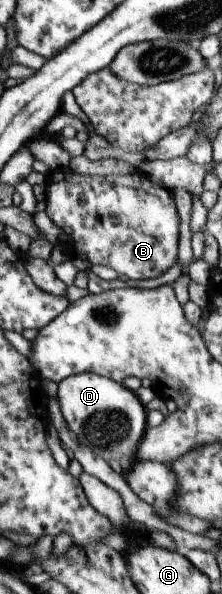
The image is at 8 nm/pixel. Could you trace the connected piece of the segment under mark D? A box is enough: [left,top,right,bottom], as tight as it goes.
[55,372,146,461]

